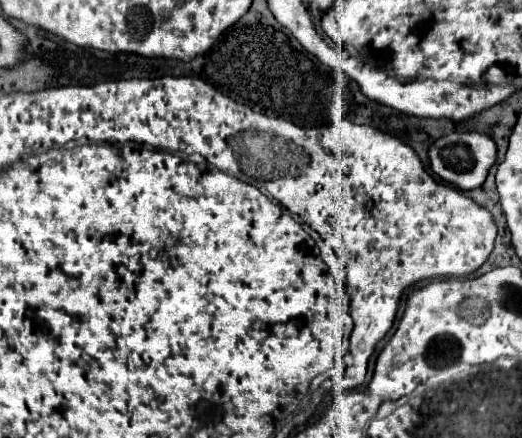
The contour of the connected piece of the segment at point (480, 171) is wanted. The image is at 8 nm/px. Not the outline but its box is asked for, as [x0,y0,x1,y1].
[429,133,497,191]

